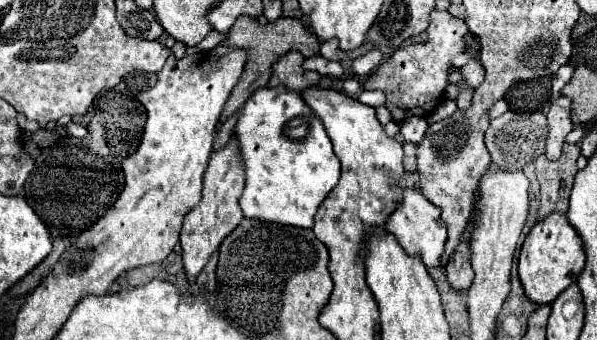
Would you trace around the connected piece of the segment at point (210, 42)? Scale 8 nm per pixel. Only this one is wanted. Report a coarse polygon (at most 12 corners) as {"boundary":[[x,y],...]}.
{"boundary":[[212,30],[194,47],[195,52],[209,52],[224,35]]}

